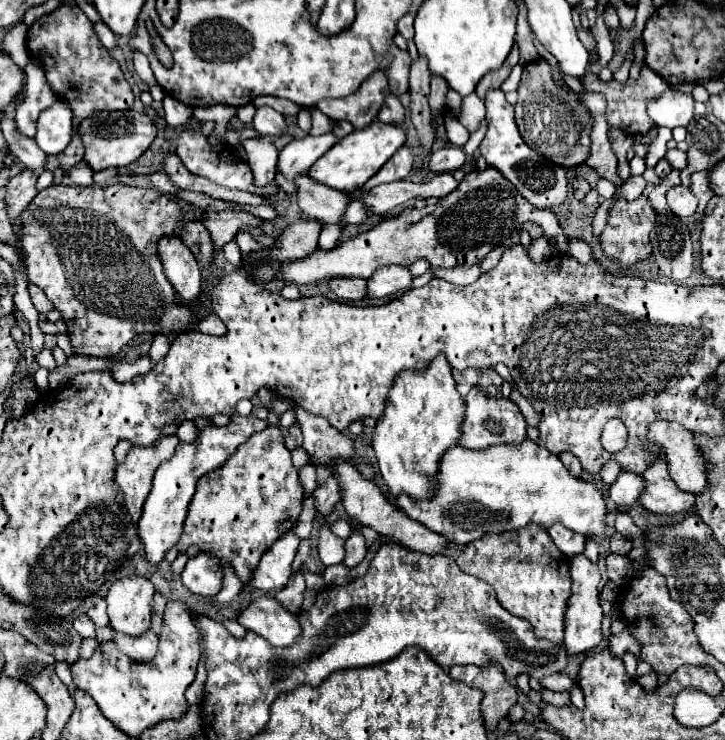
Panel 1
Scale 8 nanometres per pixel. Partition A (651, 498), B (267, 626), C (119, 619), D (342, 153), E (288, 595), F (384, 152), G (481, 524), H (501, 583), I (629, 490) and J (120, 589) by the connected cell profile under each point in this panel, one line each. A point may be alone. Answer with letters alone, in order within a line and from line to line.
A
B
C J
D F
E
G
H
I

